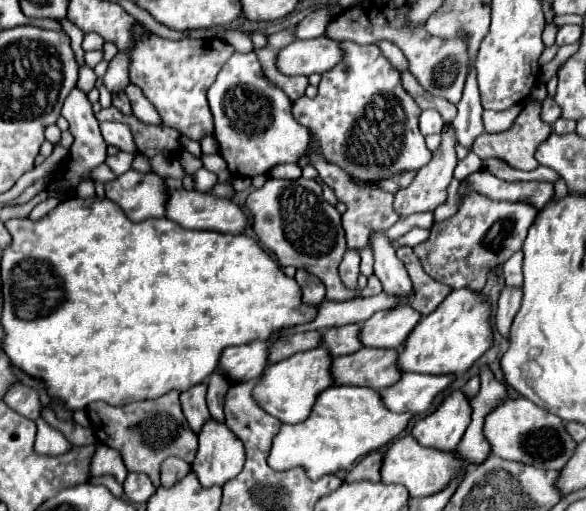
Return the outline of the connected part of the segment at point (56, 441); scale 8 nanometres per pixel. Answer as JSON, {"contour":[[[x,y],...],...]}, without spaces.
{"contour":[[[40,418],[36,420],[36,426],[38,426],[38,434],[36,434],[36,444],[34,444],[34,448],[36,448],[40,454],[58,456],[58,454],[70,450],[68,440],[66,440],[58,430],[50,428],[50,426],[48,426],[46,422],[42,422]]]}

